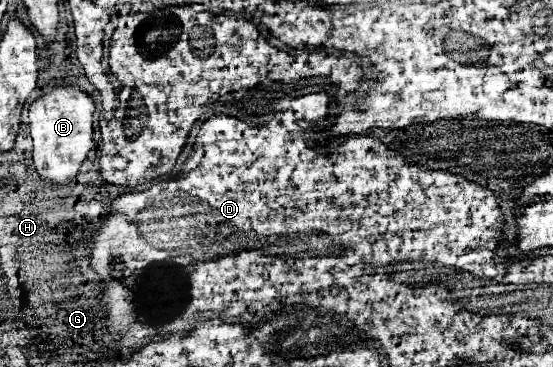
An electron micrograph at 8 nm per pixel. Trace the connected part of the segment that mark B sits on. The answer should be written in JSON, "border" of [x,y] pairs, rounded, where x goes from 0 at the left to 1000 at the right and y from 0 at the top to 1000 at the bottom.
{"border":[[[130,232],[98,237],[80,264],[65,270],[54,297],[54,373],[61,384],[61,455],[76,493],[90,504],[119,504],[141,471],[159,411],[170,401],[166,308],[170,275]]]}

